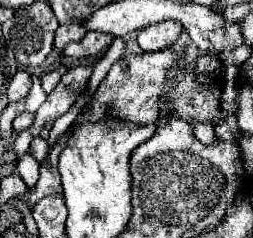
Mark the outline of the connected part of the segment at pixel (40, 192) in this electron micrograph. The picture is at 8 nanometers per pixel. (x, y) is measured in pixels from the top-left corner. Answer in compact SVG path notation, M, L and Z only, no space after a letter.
M63 135L59 139L59 143L55 147L51 147L51 151L49 151L49 167L41 167L41 177L39 177L37 185L23 195L23 199L29 205L35 205L35 201L39 201L45 195L53 195L53 193L61 191L61 177L59 177L59 171L57 171L57 159L59 159L59 153L65 147L65 141L67 141L67 135Z

